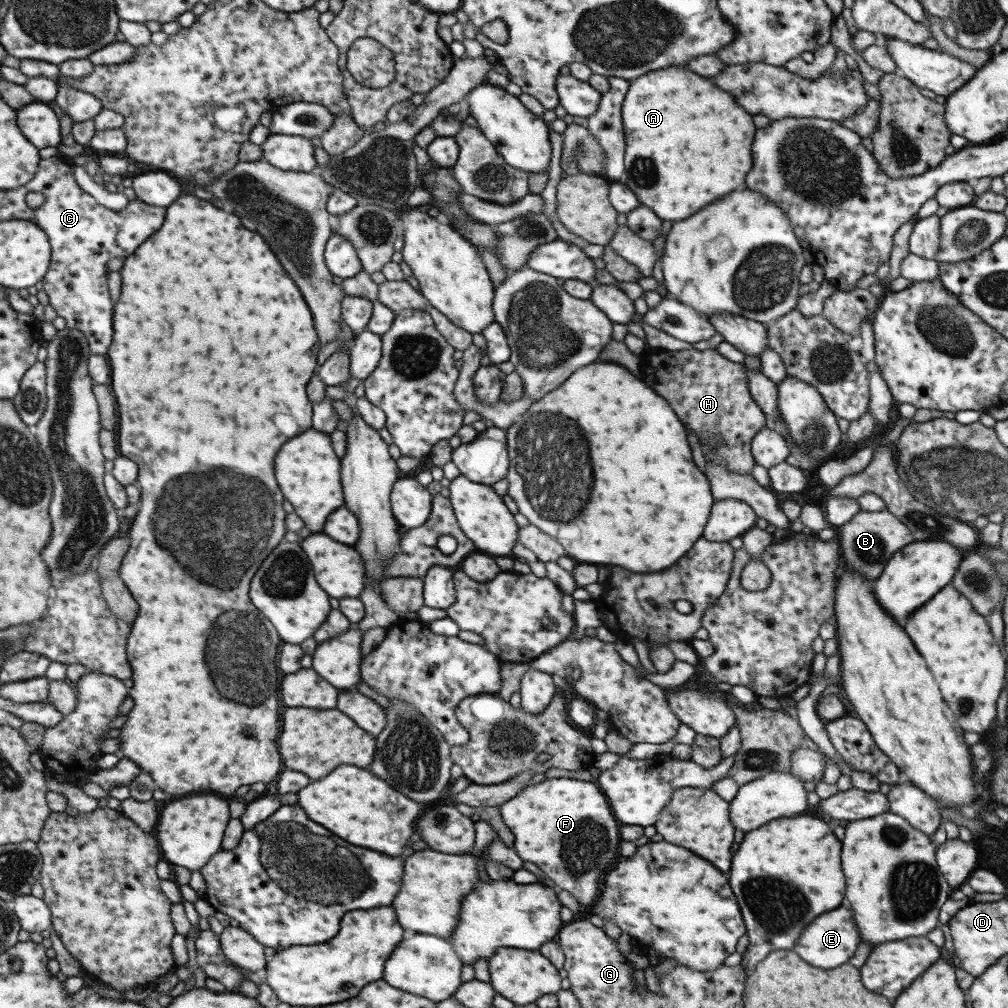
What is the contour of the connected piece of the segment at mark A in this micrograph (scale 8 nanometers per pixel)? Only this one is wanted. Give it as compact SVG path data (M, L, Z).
M686 66L662 68L632 80L622 104L622 128L626 141L626 178L622 182L663 221L684 220L724 194L740 190L752 168L752 138L756 132L752 116L728 92Z

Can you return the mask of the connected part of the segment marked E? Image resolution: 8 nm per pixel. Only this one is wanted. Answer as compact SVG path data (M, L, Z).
M840 906L838 910L820 914L818 920L808 924L808 928L802 932L802 944L798 940L798 944L794 946L794 952L812 966L836 968L840 964L846 964L854 956L858 944L860 944L860 934L858 934L852 910Z

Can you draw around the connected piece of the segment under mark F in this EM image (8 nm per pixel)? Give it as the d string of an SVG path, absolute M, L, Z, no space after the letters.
M549 778L524 787L514 798L499 807L505 825L514 834L513 850L523 861L533 862L543 874L553 880L560 890L567 890L581 905L593 907L594 898L601 893L600 876L618 862L620 833L612 816L606 796L592 782L572 778Z

